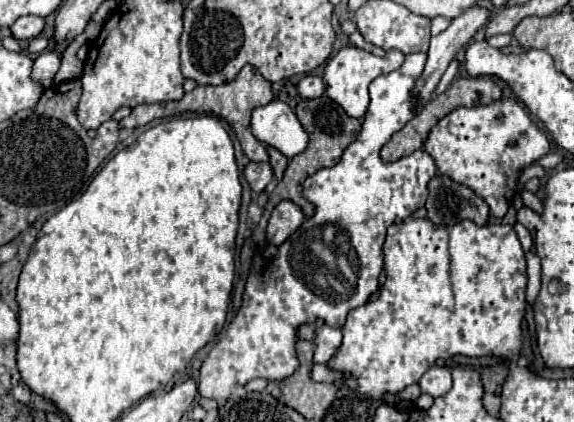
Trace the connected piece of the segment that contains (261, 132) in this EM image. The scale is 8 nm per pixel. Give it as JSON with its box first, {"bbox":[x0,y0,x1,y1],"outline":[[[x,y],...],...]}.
{"bbox":[252,101,308,159],"outline":[[[272,101],[252,111],[252,133],[258,141],[278,149],[288,159],[300,155],[308,145],[308,133],[288,103]]]}

